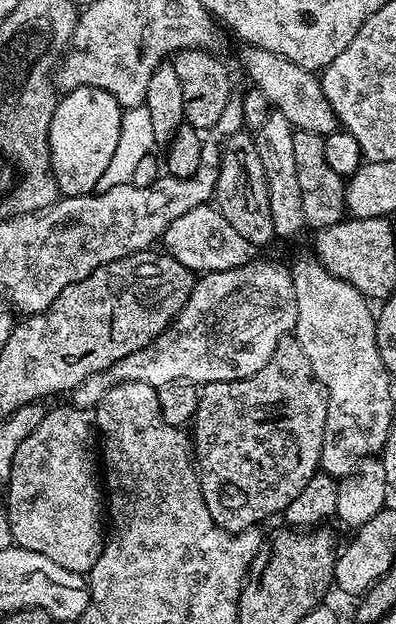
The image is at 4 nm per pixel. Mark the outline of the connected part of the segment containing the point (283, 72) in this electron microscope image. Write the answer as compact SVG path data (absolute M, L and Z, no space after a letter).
M245 45L241 49L239 57L243 60L248 77L273 105L271 107L281 113L295 131L329 137L329 134L338 129L338 119L324 95L320 78L314 72L303 70L288 59L269 54L267 50L261 50L259 47Z

